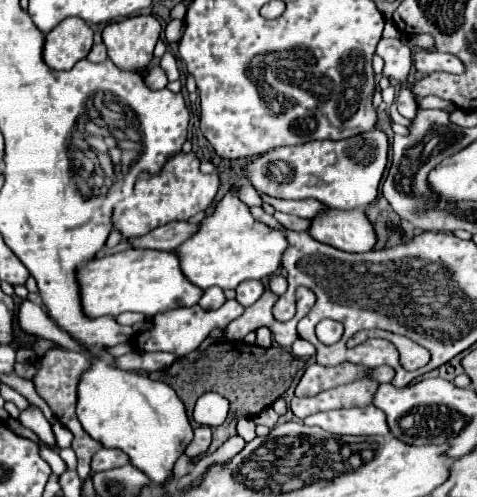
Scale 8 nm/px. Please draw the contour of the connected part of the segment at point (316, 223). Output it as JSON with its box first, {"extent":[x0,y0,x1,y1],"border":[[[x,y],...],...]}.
{"extent":[310,210,378,252],"border":[[[334,210],[330,212],[330,216],[320,216],[318,220],[312,220],[310,236],[344,252],[370,252],[374,250],[374,244],[378,240],[374,224],[368,220],[368,216],[362,210],[346,210],[346,212]]]}

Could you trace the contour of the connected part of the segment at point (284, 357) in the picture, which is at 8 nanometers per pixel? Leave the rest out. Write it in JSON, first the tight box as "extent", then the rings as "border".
{"extent":[150,342,306,442],"border":[[[216,342],[210,344],[194,362],[194,354],[188,354],[184,358],[178,358],[170,368],[152,372],[150,378],[162,380],[166,384],[172,384],[176,394],[182,398],[186,412],[192,414],[194,402],[198,396],[202,396],[208,390],[220,392],[224,398],[230,400],[230,416],[222,424],[222,440],[226,442],[230,436],[236,434],[236,420],[238,418],[254,418],[264,408],[272,406],[294,382],[298,370],[306,366],[306,360],[292,356],[288,350],[280,346],[272,348],[260,348],[250,346],[246,342]]]}

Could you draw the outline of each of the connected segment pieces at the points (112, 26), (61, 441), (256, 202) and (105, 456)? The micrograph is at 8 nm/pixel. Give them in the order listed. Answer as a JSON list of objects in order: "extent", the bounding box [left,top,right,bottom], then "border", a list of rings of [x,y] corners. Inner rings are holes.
[{"extent":[102,14,162,70],"border":[[[142,14],[120,22],[110,22],[102,32],[108,58],[126,70],[146,68],[152,60],[160,30],[162,26],[154,16]]]},{"extent":[52,422,72,448],"border":[[[54,422],[54,424],[52,424],[52,432],[54,432],[56,442],[58,442],[60,448],[68,448],[68,446],[72,444],[72,432],[70,432],[68,428],[62,428],[62,424]]]},{"extent":[236,184,262,206],"border":[[[240,184],[240,190],[236,190],[238,192],[238,198],[246,204],[246,206],[260,206],[262,204],[262,198],[260,198],[260,194],[250,186],[250,184]]]},{"extent":[90,448,128,474],"border":[[[100,448],[94,454],[94,458],[92,458],[90,474],[102,472],[102,470],[110,470],[110,468],[116,468],[116,466],[124,466],[124,464],[128,464],[128,458],[126,458],[124,452],[110,450],[110,448]]]}]

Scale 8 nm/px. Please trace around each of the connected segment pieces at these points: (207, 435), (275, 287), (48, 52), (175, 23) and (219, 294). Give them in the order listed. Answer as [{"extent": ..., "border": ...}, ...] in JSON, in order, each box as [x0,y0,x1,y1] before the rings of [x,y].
[{"extent":[186,426,212,458],"border":[[[198,426],[194,430],[192,444],[186,448],[186,456],[190,456],[190,458],[202,456],[210,448],[210,442],[212,442],[212,430],[208,426]]]},{"extent":[269,274,287,296],"border":[[[280,274],[270,277],[269,288],[278,296],[283,295],[287,290],[287,279]]]},{"extent":[44,18,92,70],"border":[[[82,18],[62,20],[44,42],[44,62],[52,70],[70,70],[78,60],[86,58],[92,48],[92,30]]]},{"extent":[164,20,184,42],"border":[[[172,20],[168,26],[165,27],[164,33],[168,42],[180,42],[182,34],[184,34],[184,20]]]},{"extent":[198,286,226,310],"border":[[[214,286],[214,288],[208,288],[208,290],[204,292],[204,296],[200,298],[198,304],[200,304],[204,310],[216,310],[216,308],[220,308],[224,302],[226,302],[224,292]]]}]

